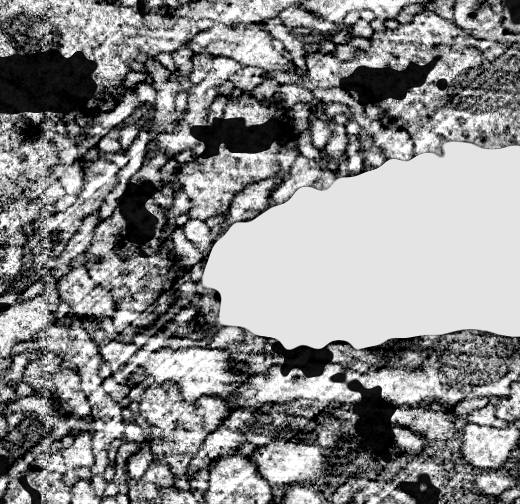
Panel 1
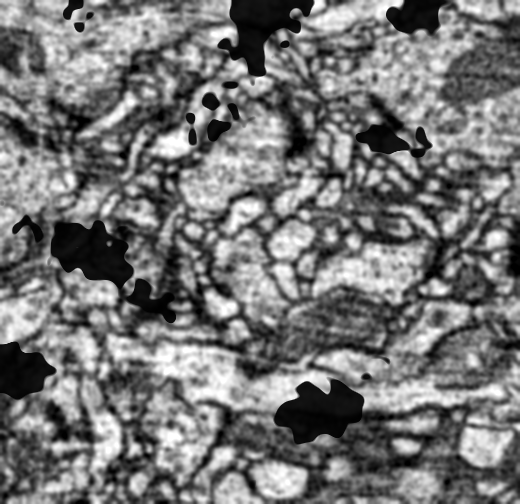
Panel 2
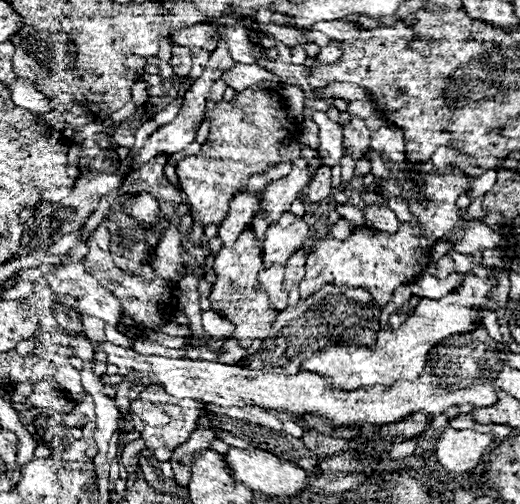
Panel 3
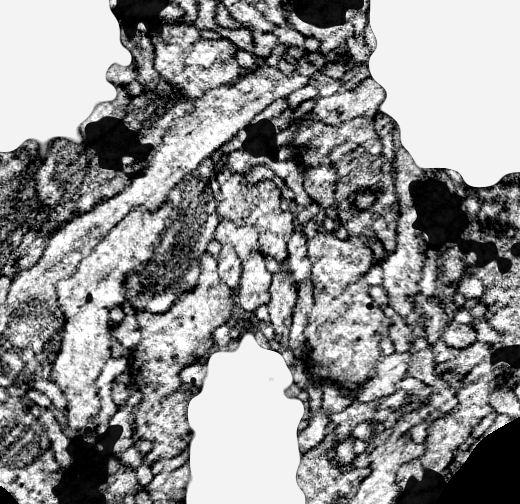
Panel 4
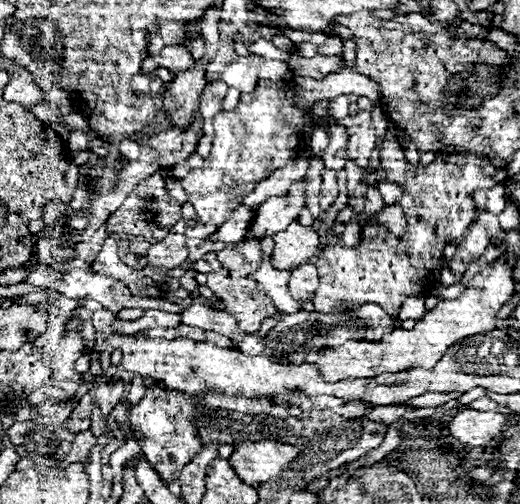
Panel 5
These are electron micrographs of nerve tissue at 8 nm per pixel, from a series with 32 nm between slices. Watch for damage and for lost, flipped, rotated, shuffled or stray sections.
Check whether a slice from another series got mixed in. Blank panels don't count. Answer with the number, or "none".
none

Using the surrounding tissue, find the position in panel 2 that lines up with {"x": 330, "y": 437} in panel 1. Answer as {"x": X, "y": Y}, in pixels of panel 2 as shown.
{"x": 321, "y": 455}

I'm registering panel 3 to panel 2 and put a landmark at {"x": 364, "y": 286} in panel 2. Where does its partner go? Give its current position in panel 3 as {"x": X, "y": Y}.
{"x": 352, "y": 280}

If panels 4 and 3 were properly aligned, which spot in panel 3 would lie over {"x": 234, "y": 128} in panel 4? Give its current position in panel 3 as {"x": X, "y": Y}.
{"x": 195, "y": 364}

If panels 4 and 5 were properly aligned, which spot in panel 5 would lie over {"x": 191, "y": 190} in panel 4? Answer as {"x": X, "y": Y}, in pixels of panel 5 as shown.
{"x": 284, "y": 349}

